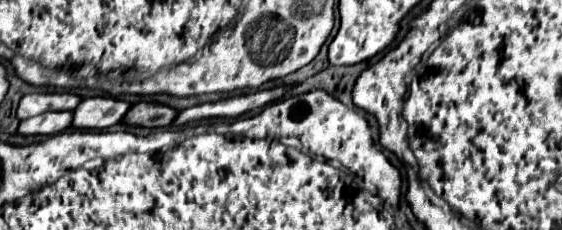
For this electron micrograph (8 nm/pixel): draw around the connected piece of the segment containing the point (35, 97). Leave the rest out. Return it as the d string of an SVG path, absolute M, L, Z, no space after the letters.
M55 92L55 94L27 94L21 98L19 108L17 108L17 118L19 120L27 120L31 116L37 114L45 114L45 112L63 112L63 110L75 110L77 104L81 102L79 96L69 94L69 92Z

